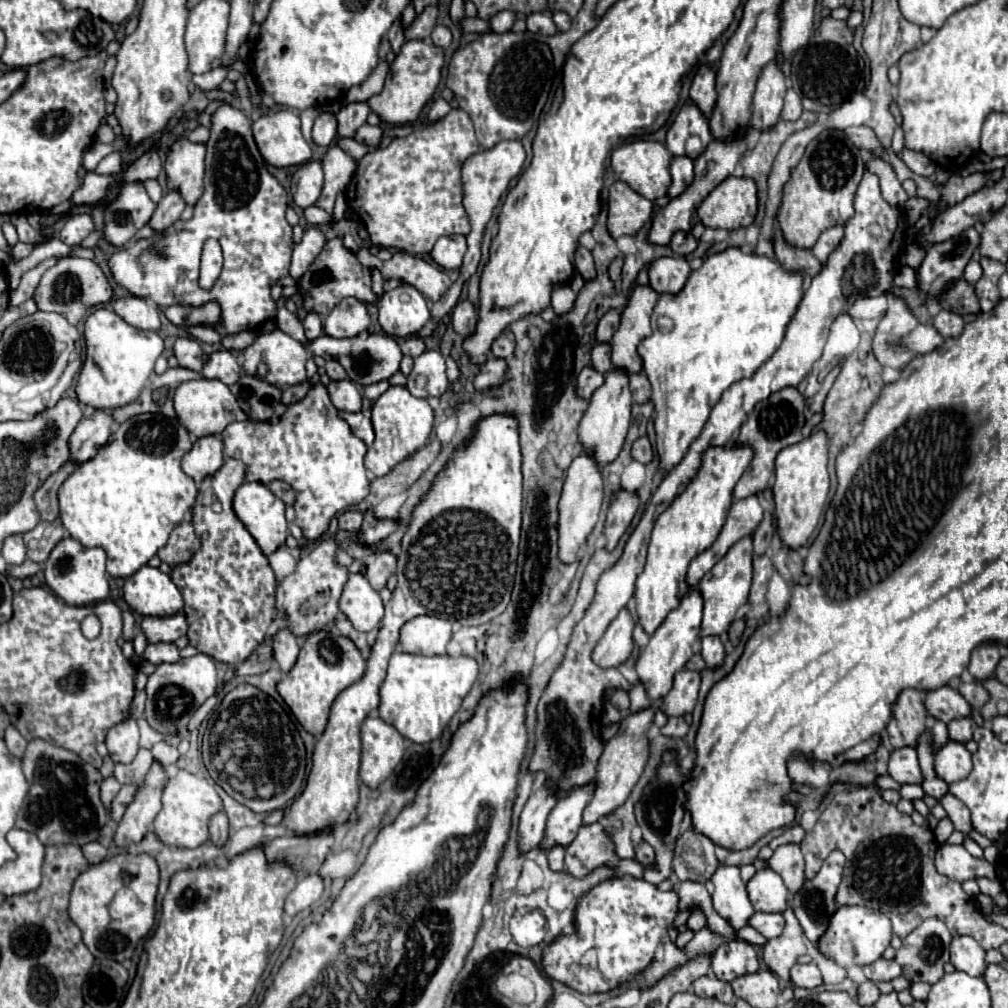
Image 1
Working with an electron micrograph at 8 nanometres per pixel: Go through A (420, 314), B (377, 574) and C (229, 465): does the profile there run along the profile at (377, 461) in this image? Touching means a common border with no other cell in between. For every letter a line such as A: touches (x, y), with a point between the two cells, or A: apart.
A: apart
B: apart
C: apart

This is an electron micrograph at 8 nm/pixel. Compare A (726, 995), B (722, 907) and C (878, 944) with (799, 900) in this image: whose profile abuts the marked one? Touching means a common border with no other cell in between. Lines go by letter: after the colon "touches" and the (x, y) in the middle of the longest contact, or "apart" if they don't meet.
A: apart
B: apart
C: touches (826, 926)

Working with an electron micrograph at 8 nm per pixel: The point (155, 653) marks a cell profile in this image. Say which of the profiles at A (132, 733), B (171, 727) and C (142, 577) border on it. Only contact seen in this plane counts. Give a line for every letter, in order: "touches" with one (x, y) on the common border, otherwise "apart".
A: apart
B: touches (169, 662)
C: apart

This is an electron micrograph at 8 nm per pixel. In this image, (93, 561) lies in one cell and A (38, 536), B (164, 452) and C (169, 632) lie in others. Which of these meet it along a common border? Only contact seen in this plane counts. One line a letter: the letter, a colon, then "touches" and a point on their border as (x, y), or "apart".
A: touches (54, 547)
B: touches (91, 547)
C: apart

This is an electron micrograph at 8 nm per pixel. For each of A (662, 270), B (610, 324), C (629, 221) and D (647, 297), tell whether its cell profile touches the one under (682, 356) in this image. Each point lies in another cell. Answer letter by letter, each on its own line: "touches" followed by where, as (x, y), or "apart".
A: touches (680, 290)
B: apart
C: apart
D: touches (649, 335)

